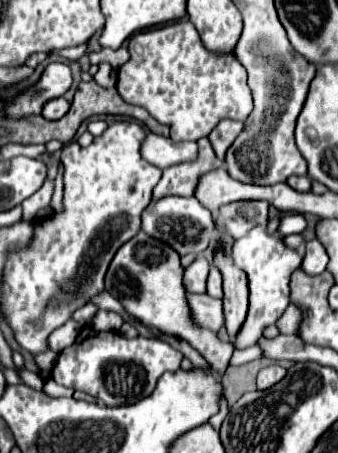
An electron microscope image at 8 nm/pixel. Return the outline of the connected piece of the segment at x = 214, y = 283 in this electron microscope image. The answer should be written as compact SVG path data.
M209 268L209 276L207 276L207 294L213 298L221 298L223 296L223 288L221 288L221 274L217 272L217 268Z

